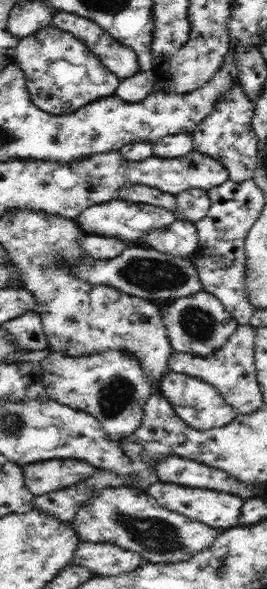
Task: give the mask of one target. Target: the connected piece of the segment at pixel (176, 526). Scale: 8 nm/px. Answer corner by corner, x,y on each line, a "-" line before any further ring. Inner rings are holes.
118,487
100,493
89,505
77,513
74,519
84,542
110,542
126,551
139,554
144,563
153,565
177,565
192,562
196,555
214,545
224,529
210,527
206,523
170,511
160,506
146,491
133,487

